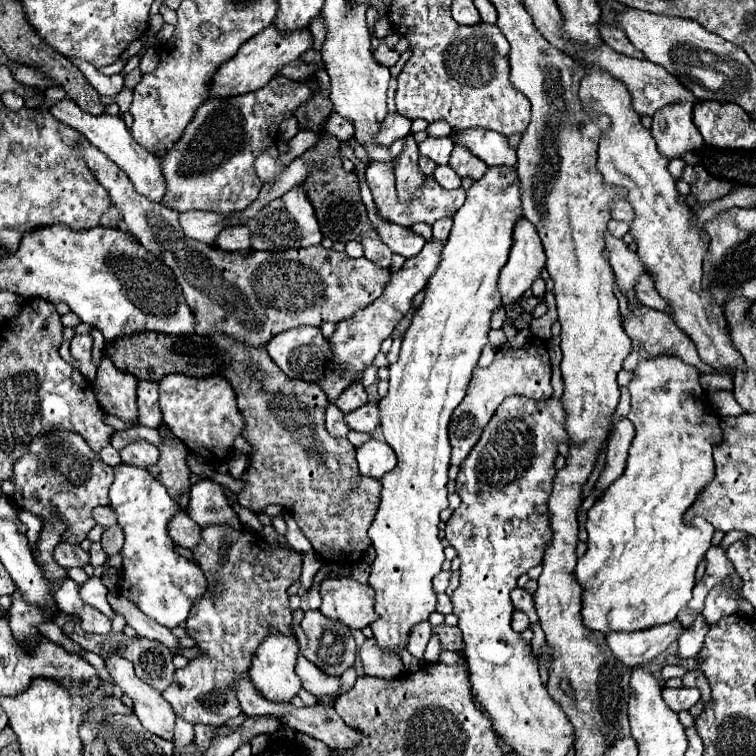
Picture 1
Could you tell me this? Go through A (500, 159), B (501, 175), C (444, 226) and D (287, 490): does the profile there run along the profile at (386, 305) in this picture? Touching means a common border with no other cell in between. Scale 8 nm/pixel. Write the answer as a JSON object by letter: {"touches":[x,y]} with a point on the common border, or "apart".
{"A":"apart","B":{"touches":[438,265]},"C":{"touches":[438,239]},"D":{"touches":[323,391]}}

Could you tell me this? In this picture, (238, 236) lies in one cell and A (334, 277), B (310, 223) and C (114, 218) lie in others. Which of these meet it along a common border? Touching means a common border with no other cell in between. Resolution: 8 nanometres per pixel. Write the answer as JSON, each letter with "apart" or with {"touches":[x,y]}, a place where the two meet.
{"A":{"touches":[230,250]},"B":{"touches":[248,234]},"C":"apart"}

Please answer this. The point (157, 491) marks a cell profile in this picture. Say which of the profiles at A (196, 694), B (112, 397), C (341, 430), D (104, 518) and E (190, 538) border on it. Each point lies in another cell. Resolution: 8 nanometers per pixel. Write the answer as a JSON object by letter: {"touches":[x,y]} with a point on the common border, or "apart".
{"A":{"touches":[203,592]},"B":"apart","C":"apart","D":{"touches":[114,512]},"E":{"touches":[169,532]}}

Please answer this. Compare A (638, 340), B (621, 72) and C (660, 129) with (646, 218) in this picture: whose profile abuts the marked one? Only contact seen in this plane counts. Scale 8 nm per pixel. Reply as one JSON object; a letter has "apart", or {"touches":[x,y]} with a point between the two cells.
{"A":{"touches":[691,341]},"B":{"touches":[613,77]},"C":{"touches":[656,146]}}

